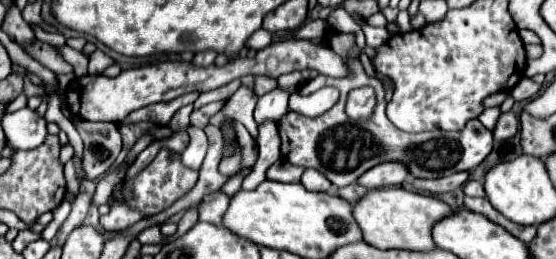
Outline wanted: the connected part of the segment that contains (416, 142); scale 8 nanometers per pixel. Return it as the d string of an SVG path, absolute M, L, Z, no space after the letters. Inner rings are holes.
M331 30L325 36L325 46L329 46L341 60L347 64L347 76L343 78L331 78L331 76L315 76L305 84L305 88L299 90L301 95L309 95L323 86L333 86L339 90L339 100L333 108L323 112L321 116L309 118L297 112L287 112L283 120L279 122L279 136L281 136L281 154L287 162L303 168L315 168L321 174L325 174L333 186L343 188L373 168L375 164L381 164L383 160L403 160L415 178L441 178L455 172L469 172L475 170L491 152L493 146L493 134L487 130L479 120L469 120L463 130L455 132L421 132L421 134L409 134L399 130L385 114L385 92L383 84L377 78L367 76L363 64L359 58L351 58L349 52L355 46L355 34L345 34ZM359 86L371 86L377 92L377 106L375 114L369 122L351 122L347 114L343 112L345 98L349 90Z

